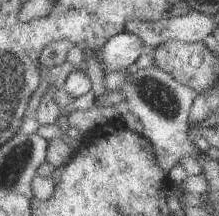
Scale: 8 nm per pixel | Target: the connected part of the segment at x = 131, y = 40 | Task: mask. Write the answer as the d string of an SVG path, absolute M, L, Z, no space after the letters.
M127 30L112 36L102 52L104 63L111 71L127 69L141 56L144 42Z

